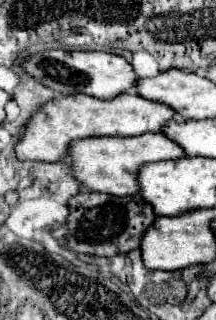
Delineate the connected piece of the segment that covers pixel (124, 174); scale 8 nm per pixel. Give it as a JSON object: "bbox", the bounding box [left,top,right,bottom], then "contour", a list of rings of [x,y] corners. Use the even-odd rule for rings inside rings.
{"bbox":[70,132,186,196],"contour":[[[146,132],[144,136],[134,138],[88,138],[72,142],[70,156],[72,156],[72,170],[86,188],[112,196],[136,196],[140,192],[138,174],[144,164],[160,160],[178,160],[184,158],[186,152],[164,132],[158,134]]]}

